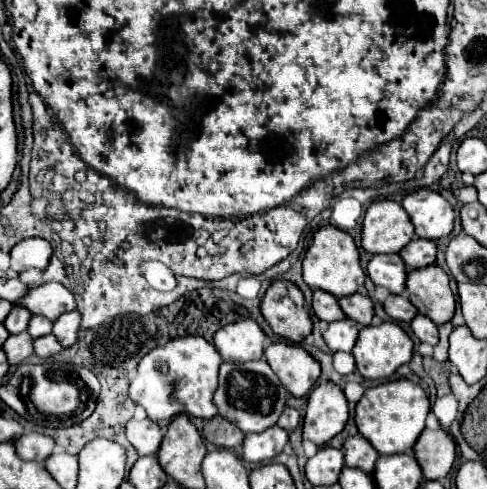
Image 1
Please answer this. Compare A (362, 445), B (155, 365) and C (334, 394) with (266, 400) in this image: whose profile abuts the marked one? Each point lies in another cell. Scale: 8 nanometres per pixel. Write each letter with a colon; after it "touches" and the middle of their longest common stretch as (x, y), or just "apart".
A: apart
B: touches (216, 388)
C: apart

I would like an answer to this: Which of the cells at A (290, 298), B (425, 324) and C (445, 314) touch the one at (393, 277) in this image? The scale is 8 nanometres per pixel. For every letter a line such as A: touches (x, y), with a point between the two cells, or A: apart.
A: apart
B: apart
C: touches (404, 282)

